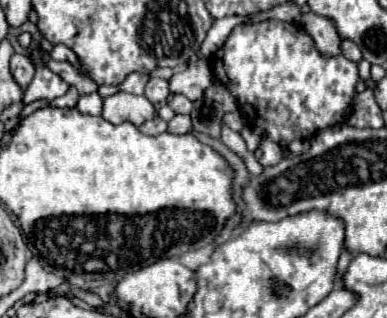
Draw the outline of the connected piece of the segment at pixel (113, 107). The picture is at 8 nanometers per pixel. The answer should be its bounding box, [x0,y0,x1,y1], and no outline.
[102,92,156,126]

